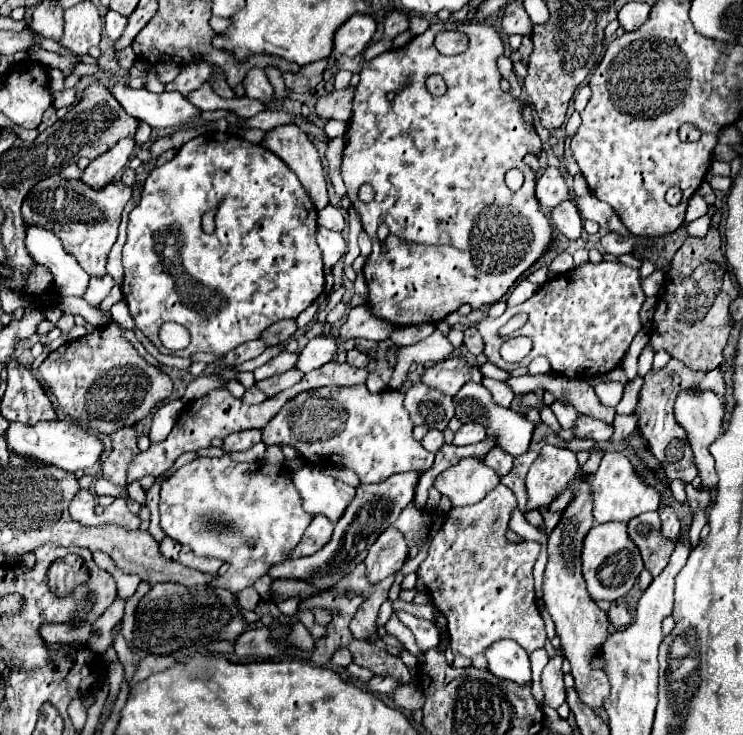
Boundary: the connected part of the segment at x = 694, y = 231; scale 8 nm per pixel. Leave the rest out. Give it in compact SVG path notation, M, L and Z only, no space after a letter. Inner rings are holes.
M706 214L687 225L687 232L689 236L704 237L710 227L710 216Z

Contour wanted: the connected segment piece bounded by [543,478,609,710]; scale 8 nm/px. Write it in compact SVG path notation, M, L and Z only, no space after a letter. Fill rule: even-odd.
M591 478L587 480L573 480L571 486L575 490L575 500L569 504L569 508L563 512L561 522L549 536L549 560L545 568L543 578L543 602L545 610L551 614L557 636L561 638L561 650L565 652L571 674L575 678L575 690L579 698L593 710L603 708L603 702L609 696L609 678L601 668L595 668L591 660L601 654L601 646L605 644L609 636L609 622L607 614L597 608L597 604L589 598L585 590L585 578L581 574L581 546L587 532L593 528L593 504L591 504Z

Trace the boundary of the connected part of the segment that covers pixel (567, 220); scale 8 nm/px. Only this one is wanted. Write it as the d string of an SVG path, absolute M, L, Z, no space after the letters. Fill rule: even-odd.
M573 202L559 204L553 210L551 220L557 226L557 230L563 232L567 238L577 240L581 236L581 216L579 216L579 210L577 210L577 206Z

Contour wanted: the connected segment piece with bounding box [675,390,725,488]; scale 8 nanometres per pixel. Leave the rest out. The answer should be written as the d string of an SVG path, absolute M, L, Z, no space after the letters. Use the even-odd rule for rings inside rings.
M681 390L675 400L675 420L679 426L683 426L683 430L687 430L687 440L695 456L695 466L707 488L713 488L717 484L717 474L713 468L713 456L709 454L709 444L723 434L723 414L725 414L723 400L711 390Z

